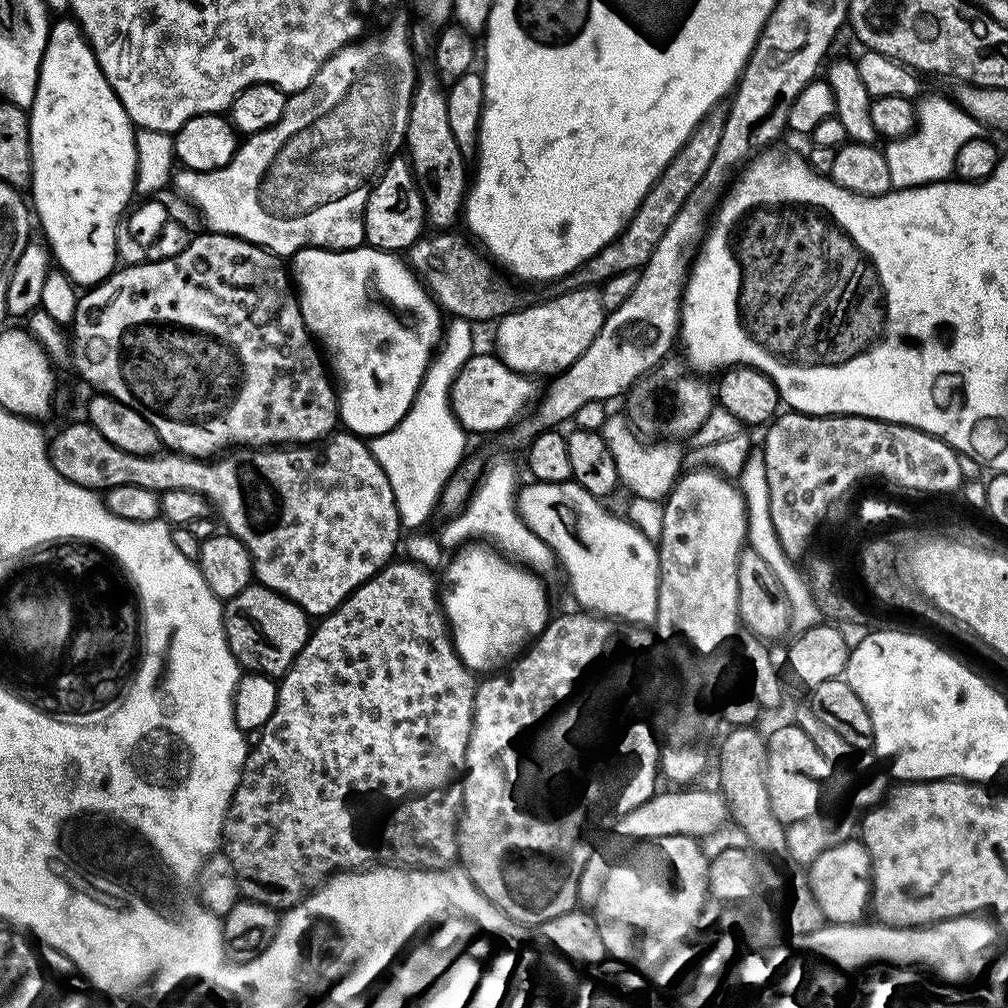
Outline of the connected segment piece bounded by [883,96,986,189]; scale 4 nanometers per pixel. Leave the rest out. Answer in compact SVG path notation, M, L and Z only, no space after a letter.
M940 96L923 97L917 105L917 126L908 136L889 141L883 153L887 158L893 189L920 187L947 179L954 171L958 150L970 140L985 135L985 127L960 106Z

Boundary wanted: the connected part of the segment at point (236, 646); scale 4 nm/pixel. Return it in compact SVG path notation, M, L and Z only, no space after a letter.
M249 584L246 590L227 600L223 610L226 642L241 669L262 672L273 678L283 677L295 665L296 656L307 644L310 633L308 613L264 584Z

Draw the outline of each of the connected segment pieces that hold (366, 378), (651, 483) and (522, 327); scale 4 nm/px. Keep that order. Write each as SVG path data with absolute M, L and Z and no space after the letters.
M361 246L351 249L326 249L326 248L303 248L295 253L290 260L290 270L300 301L300 313L303 316L304 324L311 335L319 337L321 343L326 344L324 350L329 361L336 365L336 372L343 381L338 390L337 409L341 423L353 435L362 438L380 436L388 433L401 421L412 406L413 398L419 390L429 364L434 356L435 350L439 347L444 333L444 314L440 306L431 296L431 293L423 285L423 281L397 253L382 251L371 246Z
M622 412L610 415L602 426L599 425L598 431L606 442L611 456L615 458L617 479L623 487L625 485L630 490L629 493L659 501L668 496L683 469L682 460L686 458L681 443L654 443L640 439L638 432L629 424L628 417Z
M595 287L576 288L572 292L553 295L553 300L544 300L541 304L521 306L507 316L495 321L496 348L495 355L501 362L510 366L510 370L520 372L523 376L555 377L572 364L575 357L581 356L594 342L598 330L604 324L606 308L600 305L600 296Z

